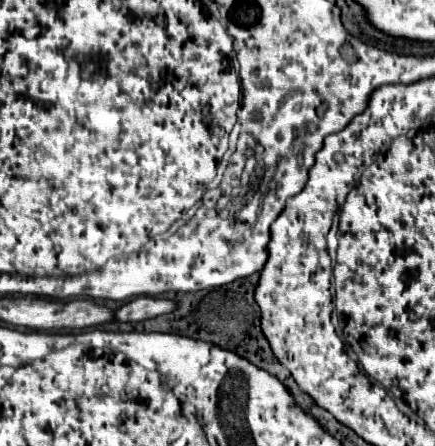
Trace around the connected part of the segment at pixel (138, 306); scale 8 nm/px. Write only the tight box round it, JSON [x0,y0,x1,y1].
[115,297,175,321]

